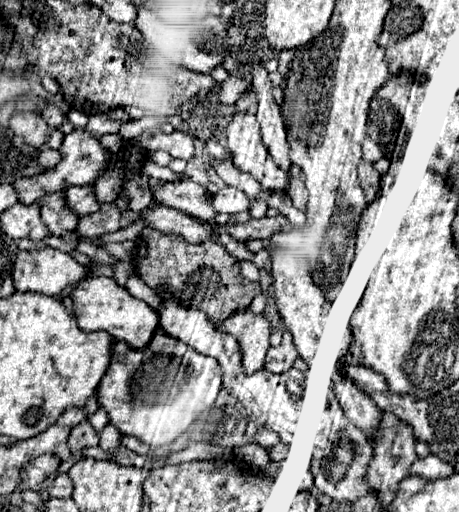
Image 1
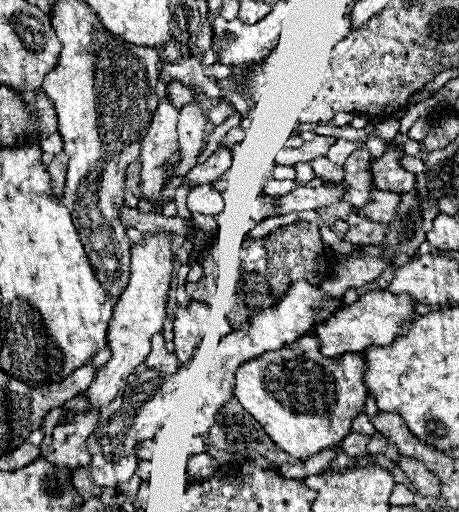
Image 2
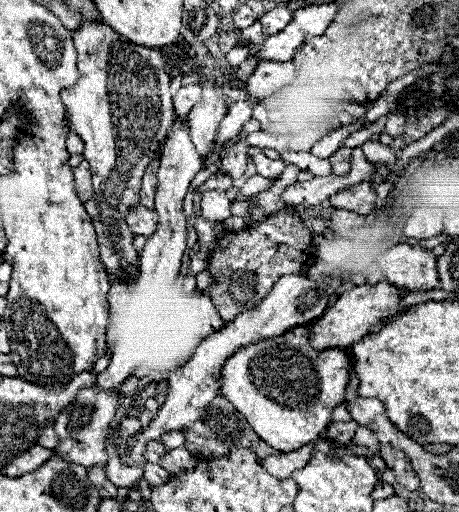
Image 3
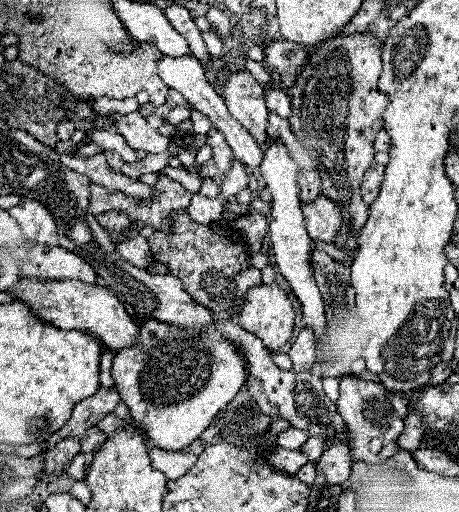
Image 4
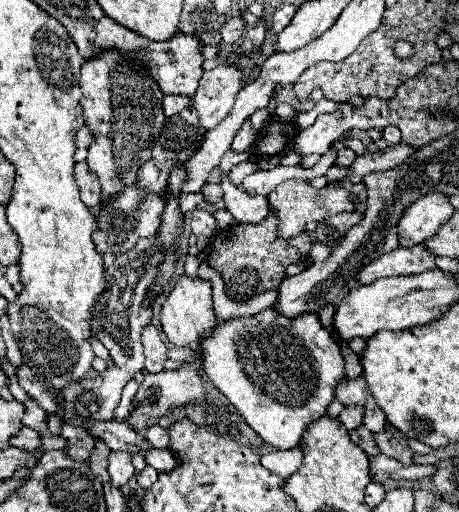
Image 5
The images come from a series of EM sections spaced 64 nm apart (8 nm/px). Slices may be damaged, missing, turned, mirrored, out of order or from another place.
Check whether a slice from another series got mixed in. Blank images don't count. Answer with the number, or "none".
none

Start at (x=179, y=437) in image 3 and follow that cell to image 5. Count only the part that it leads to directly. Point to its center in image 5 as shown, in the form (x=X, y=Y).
(x=158, y=437)

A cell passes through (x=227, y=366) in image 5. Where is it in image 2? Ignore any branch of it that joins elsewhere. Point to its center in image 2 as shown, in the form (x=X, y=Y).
(x=305, y=401)

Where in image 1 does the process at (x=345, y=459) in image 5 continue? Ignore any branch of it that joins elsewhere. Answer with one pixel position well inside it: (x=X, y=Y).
(x=109, y=499)

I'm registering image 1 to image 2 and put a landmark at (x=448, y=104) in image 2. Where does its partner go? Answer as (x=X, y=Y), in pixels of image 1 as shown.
(x=26, y=93)

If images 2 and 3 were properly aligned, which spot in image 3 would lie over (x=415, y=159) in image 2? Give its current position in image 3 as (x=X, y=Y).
(x=395, y=152)

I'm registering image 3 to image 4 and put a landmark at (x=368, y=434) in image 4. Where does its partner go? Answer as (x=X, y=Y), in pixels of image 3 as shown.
(x=90, y=434)

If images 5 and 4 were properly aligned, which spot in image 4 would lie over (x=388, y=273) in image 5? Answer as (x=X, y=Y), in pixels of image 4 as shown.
(x=70, y=273)

